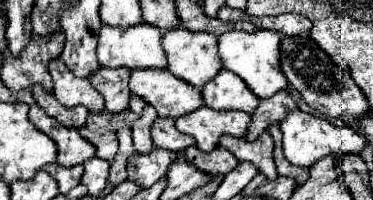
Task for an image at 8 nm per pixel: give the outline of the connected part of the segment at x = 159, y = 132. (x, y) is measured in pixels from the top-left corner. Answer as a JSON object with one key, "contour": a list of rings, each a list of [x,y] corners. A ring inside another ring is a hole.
{"contour":[[[158,116],[154,120],[152,128],[150,128],[150,134],[152,134],[154,146],[166,148],[166,150],[172,150],[172,152],[182,152],[184,148],[194,144],[194,138],[184,136],[182,132],[178,132],[176,126],[174,126],[174,120],[170,120],[170,118],[160,118]]]}

